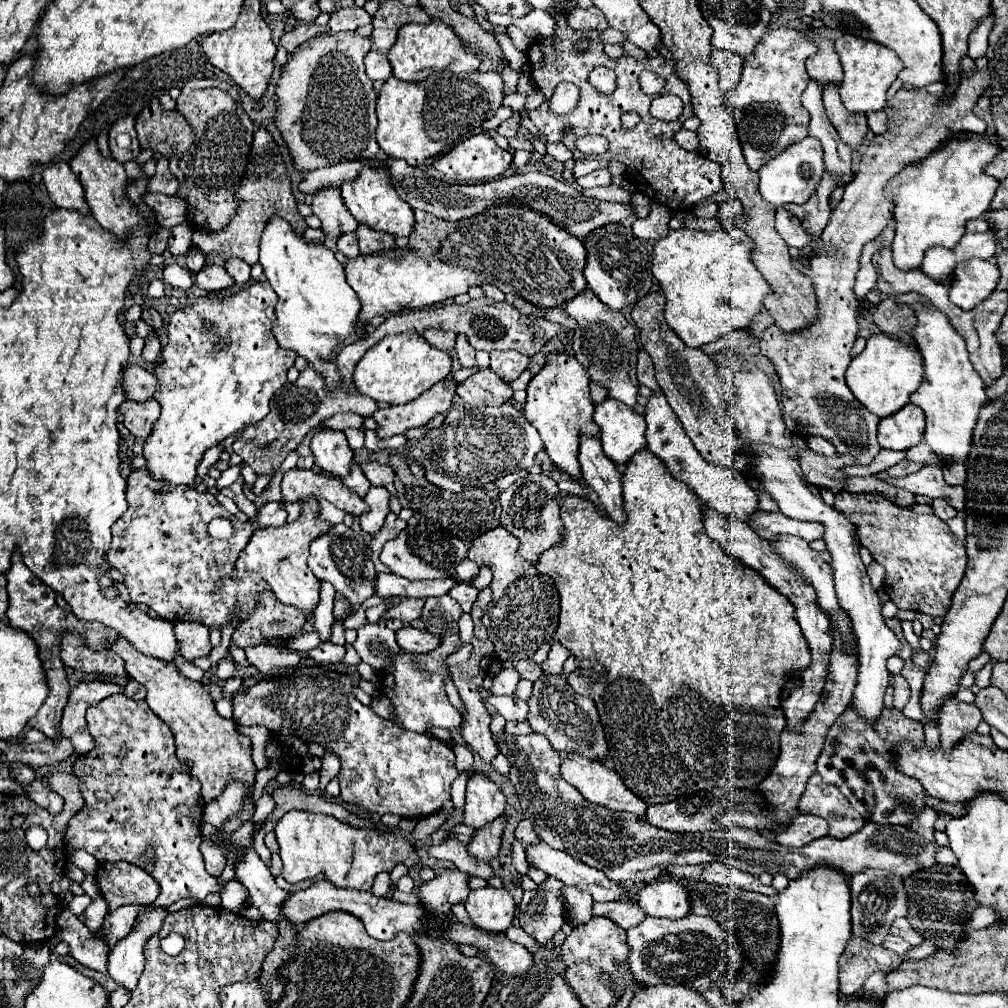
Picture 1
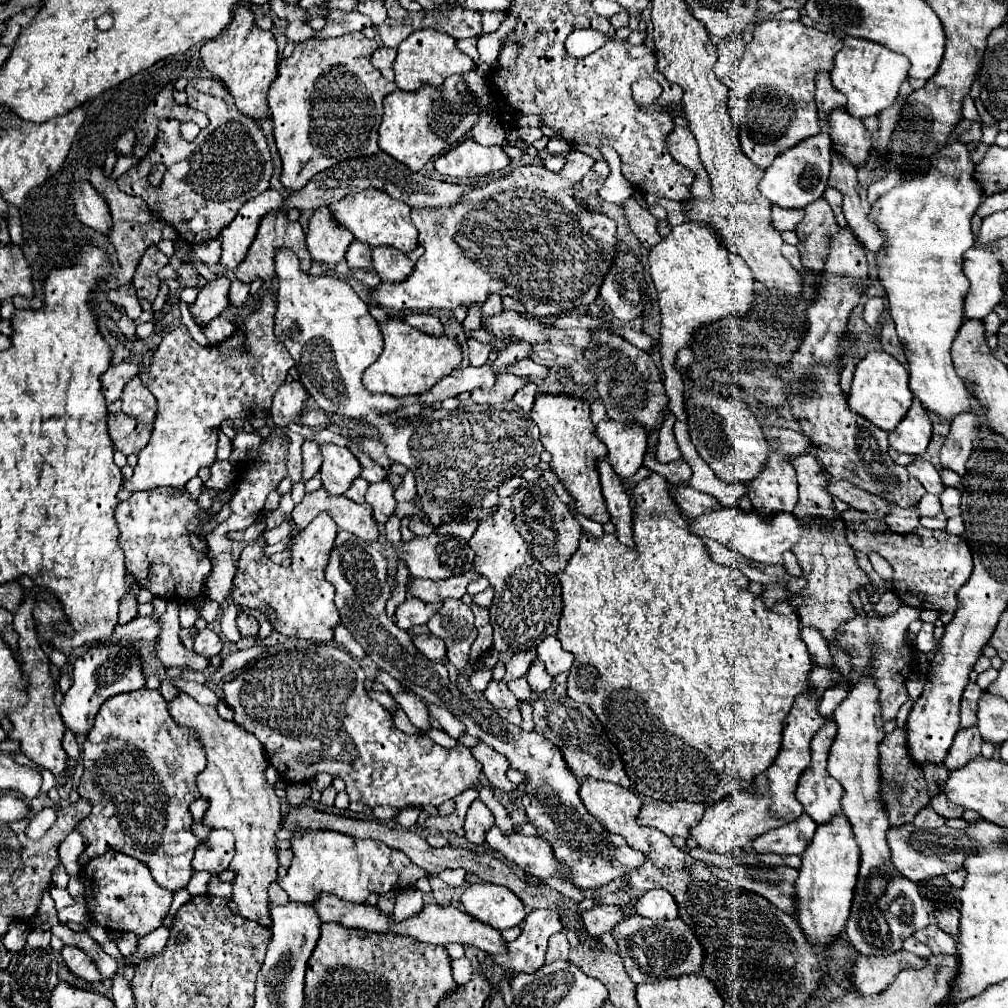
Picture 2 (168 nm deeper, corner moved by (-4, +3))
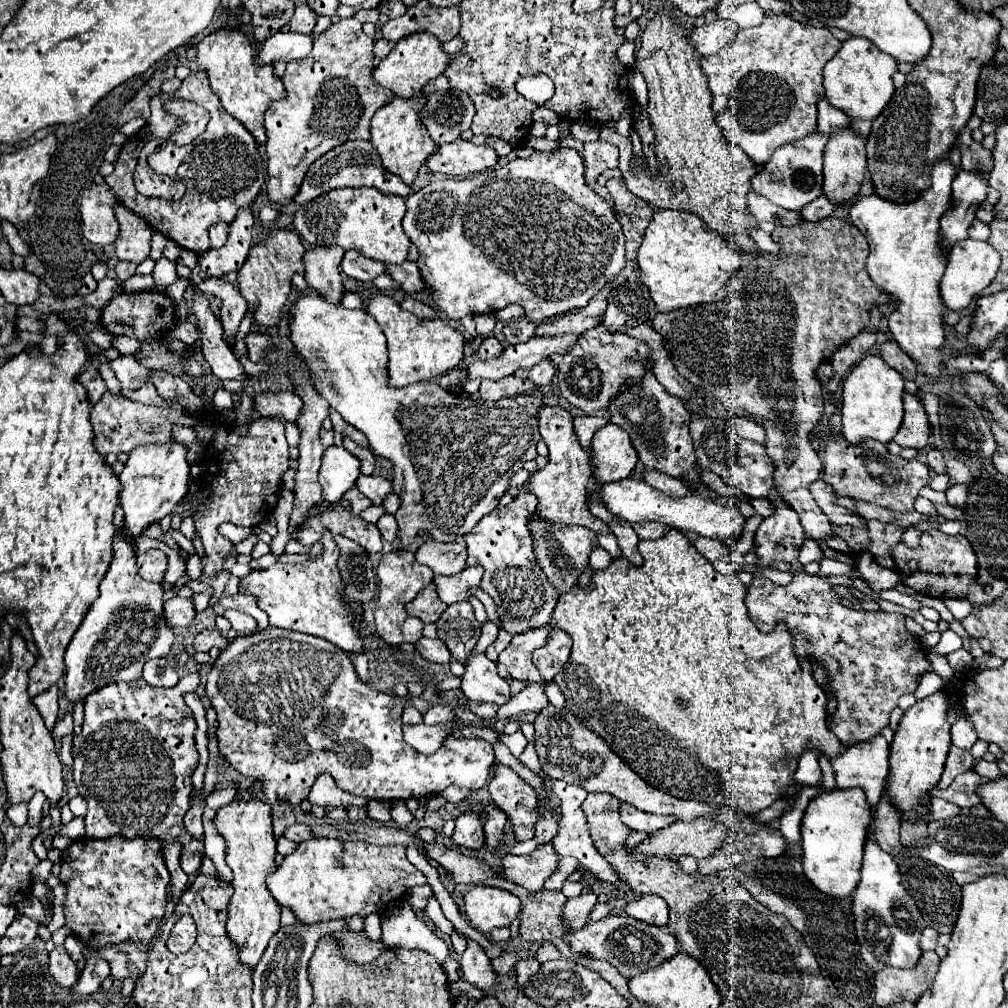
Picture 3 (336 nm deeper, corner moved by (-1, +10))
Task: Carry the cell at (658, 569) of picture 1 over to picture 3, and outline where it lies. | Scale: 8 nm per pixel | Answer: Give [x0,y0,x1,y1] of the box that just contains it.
[553,528,843,814]

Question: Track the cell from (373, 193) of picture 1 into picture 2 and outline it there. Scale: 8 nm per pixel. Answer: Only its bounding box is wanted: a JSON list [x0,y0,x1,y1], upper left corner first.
[328,189,418,253]

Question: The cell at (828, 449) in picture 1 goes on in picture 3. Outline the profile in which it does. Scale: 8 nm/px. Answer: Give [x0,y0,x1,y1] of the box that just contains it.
[729,418,767,444]

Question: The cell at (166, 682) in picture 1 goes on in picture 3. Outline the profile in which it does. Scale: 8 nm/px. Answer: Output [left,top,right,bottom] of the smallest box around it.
[213,796,279,966]

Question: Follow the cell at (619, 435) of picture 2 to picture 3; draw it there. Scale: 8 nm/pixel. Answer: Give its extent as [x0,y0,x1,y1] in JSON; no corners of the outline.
[591,422,639,484]

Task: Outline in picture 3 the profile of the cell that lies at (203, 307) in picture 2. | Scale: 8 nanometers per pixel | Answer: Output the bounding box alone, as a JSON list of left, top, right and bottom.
[191,288,245,380]

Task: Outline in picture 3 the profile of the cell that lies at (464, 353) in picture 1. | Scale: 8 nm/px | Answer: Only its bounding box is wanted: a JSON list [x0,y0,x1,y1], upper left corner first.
[477,336,503,360]

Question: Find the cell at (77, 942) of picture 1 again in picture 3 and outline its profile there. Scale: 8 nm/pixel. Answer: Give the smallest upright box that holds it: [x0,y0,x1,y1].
[49,946,79,988]

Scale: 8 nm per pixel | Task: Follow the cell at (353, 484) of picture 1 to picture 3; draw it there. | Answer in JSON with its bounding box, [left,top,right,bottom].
[345,486,371,514]

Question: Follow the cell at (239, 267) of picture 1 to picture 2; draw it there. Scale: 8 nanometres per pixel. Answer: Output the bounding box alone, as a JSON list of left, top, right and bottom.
[228,279,250,307]

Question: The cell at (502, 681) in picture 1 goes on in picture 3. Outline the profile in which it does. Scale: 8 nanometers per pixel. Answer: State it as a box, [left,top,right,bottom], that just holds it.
[499,626,551,684]

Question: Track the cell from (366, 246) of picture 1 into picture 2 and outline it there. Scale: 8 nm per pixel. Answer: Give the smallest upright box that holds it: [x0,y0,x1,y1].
[372,249,414,283]

